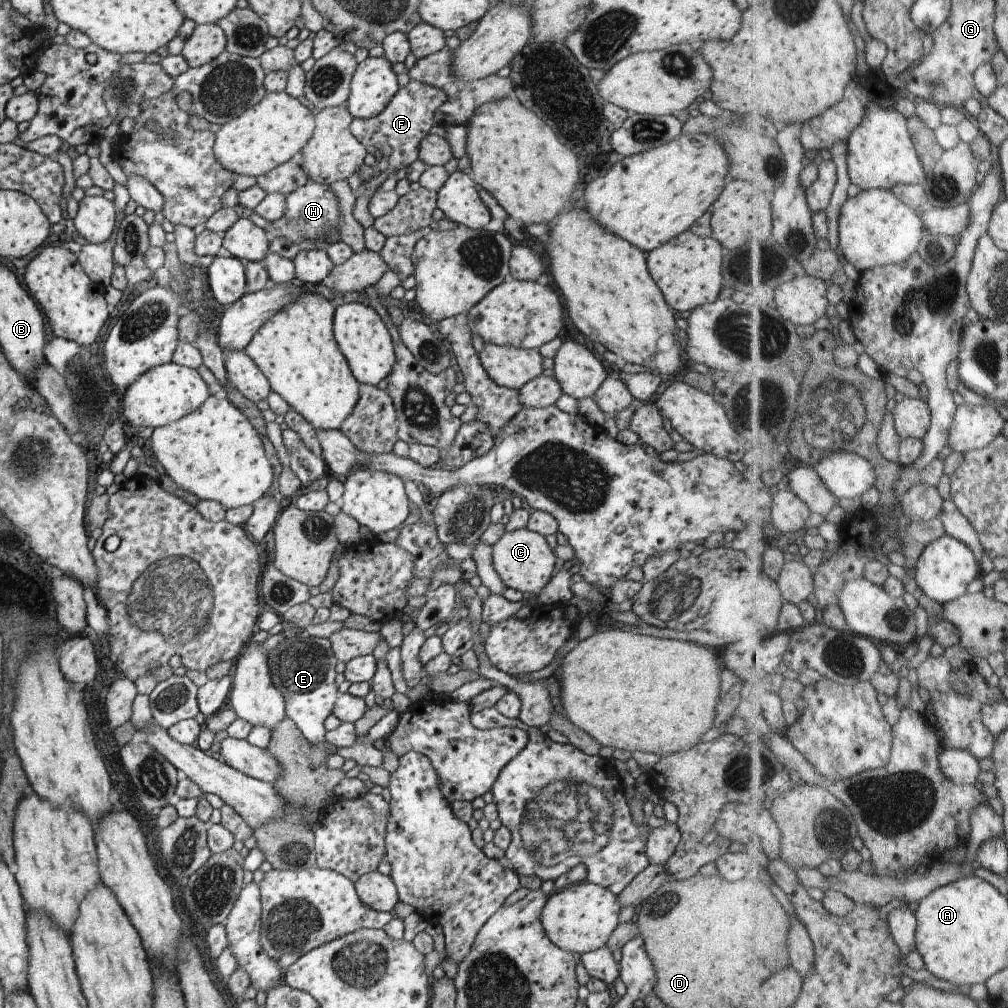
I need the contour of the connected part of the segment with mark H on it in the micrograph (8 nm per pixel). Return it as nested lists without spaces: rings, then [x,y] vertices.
[[[308,182],[285,196],[286,206],[284,216],[272,221],[264,229],[271,241],[274,237],[284,237],[286,240],[297,243],[302,239],[323,241],[329,237],[332,229],[338,229],[338,200],[330,187],[324,183]]]

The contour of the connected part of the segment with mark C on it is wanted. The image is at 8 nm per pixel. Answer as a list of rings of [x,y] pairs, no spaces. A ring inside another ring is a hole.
[[[527,527],[505,531],[500,539],[491,546],[491,561],[494,570],[507,588],[516,588],[520,592],[540,593],[546,582],[550,582],[556,557],[548,547],[546,539]]]

